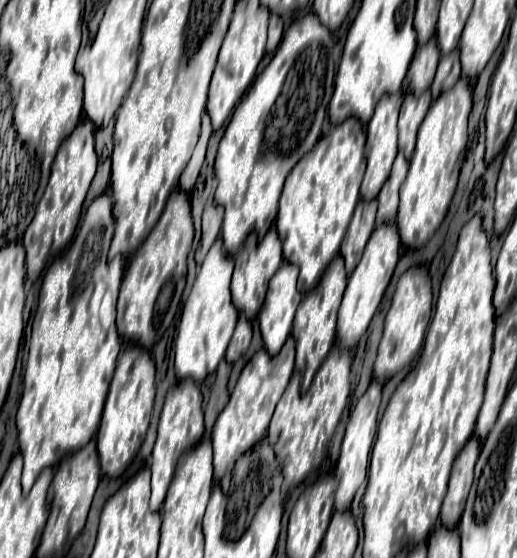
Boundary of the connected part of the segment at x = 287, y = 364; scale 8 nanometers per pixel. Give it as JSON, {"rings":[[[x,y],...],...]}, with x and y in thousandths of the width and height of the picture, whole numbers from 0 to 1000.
{"rings":[[[559,602],[555,616],[547,616],[540,638],[520,638],[516,627],[501,627],[470,659],[462,670],[462,681],[447,703],[447,713],[431,738],[424,742],[408,789],[412,789],[412,839],[416,839],[416,864],[427,864],[431,875],[443,871],[447,839],[455,824],[489,803],[493,792],[501,792],[520,767],[520,753],[528,746],[532,724],[540,720],[563,670],[567,670],[567,649],[571,649],[571,606]]]}

